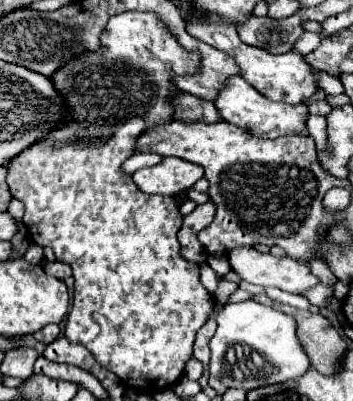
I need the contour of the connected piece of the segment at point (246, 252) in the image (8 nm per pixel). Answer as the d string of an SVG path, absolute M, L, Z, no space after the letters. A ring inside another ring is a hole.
M235 247L227 253L227 261L243 281L261 287L279 287L289 293L303 293L319 283L319 279L309 273L307 263L293 261L287 255L277 259L271 253Z

